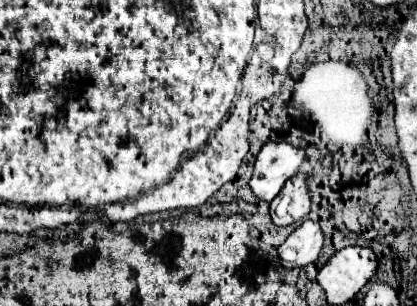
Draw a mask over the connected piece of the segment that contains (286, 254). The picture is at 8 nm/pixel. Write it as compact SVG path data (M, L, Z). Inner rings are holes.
M304 221L280 247L278 257L280 265L286 269L302 267L308 263L316 263L322 249L322 229L314 221Z

